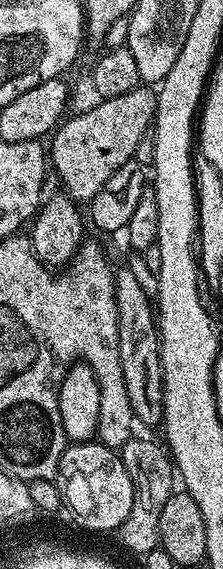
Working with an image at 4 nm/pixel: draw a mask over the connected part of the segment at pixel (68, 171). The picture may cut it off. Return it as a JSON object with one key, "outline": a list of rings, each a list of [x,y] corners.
{"outline":[[[148,85],[137,86],[131,92],[123,92],[123,96],[114,98],[103,98],[96,103],[90,110],[85,110],[82,114],[66,117],[58,125],[55,133],[52,135],[53,150],[51,146],[51,166],[57,169],[57,178],[61,181],[60,189],[68,194],[74,202],[78,204],[87,204],[123,168],[123,164],[134,161],[133,153],[139,145],[139,140],[150,131],[157,113],[157,96]]]}

